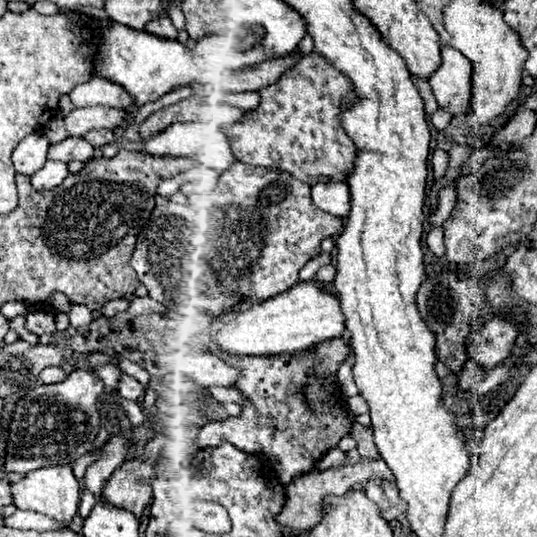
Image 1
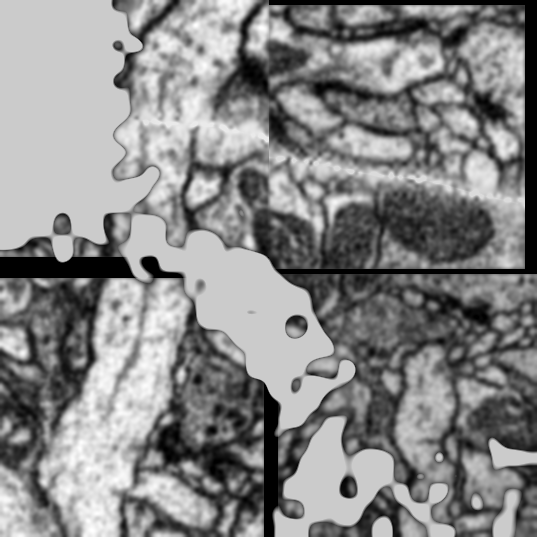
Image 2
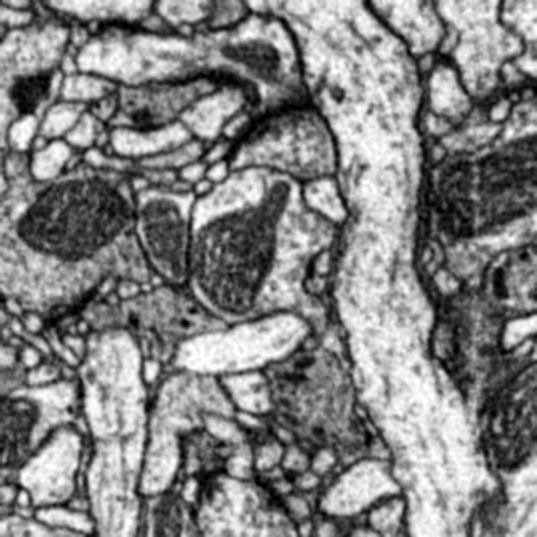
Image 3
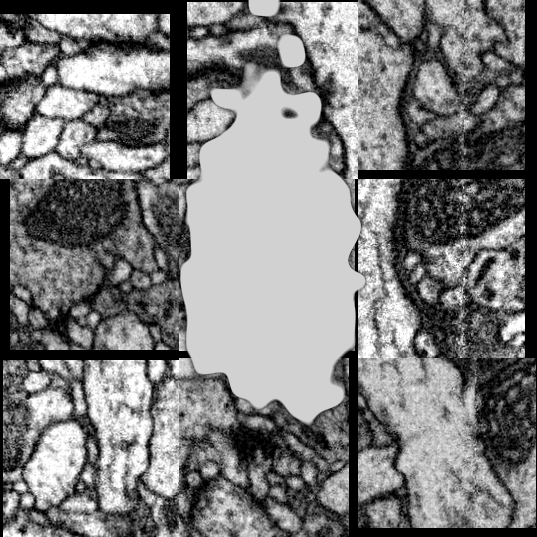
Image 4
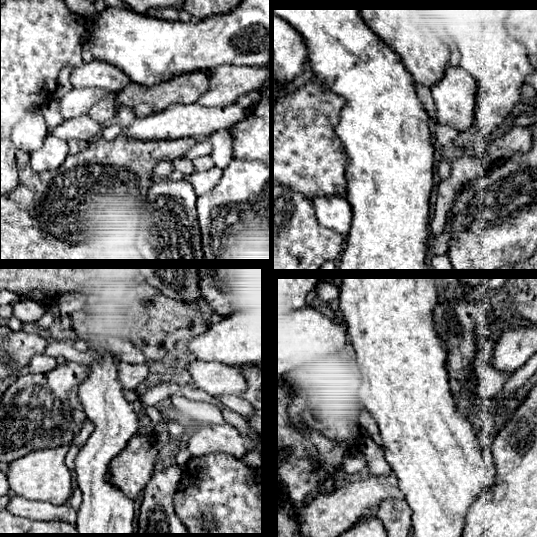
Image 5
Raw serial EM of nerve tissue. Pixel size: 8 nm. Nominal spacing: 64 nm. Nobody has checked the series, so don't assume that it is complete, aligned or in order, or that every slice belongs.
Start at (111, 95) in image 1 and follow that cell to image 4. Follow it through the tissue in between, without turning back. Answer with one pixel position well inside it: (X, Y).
(62, 102)

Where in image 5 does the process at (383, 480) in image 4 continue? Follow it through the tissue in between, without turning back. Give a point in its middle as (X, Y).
(328, 515)

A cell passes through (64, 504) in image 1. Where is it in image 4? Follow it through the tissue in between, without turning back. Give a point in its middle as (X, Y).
(52, 472)

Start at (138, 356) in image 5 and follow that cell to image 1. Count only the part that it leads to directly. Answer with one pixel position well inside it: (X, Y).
(135, 370)

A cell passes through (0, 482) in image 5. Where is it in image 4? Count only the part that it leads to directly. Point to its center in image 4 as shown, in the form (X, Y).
(9, 500)

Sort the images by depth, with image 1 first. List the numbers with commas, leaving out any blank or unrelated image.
1, 5, 2, 3, 4

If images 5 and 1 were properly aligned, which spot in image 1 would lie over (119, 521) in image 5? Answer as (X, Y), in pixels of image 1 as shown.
(126, 534)

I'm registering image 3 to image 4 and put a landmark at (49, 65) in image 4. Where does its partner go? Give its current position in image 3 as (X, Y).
(58, 51)

